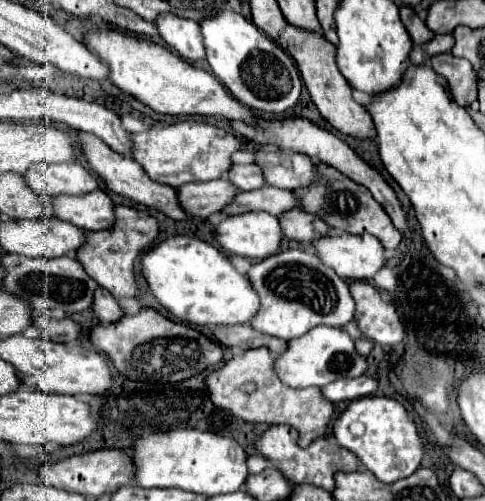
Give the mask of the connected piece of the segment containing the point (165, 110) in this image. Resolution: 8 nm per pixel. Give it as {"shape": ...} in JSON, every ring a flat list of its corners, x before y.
{"shape":[[116,30,90,32,86,34,84,44,110,66,110,80,122,92,138,98,160,114,206,114,224,116,228,120,252,120,254,116,250,108,242,106,228,94,228,90,214,74,194,68,160,44,138,40]]}

